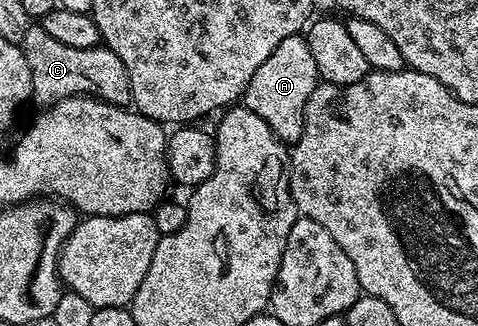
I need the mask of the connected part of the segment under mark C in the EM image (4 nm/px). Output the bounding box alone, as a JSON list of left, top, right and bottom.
[19,25,132,105]

